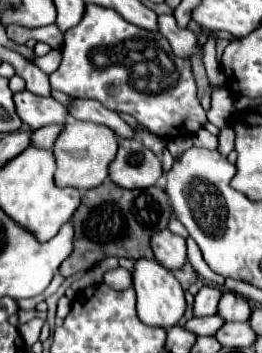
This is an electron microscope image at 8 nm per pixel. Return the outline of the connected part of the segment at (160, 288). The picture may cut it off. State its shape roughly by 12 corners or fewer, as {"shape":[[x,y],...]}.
{"shape":[[137,259],[137,315],[153,327],[173,327],[185,295],[173,271]]}

